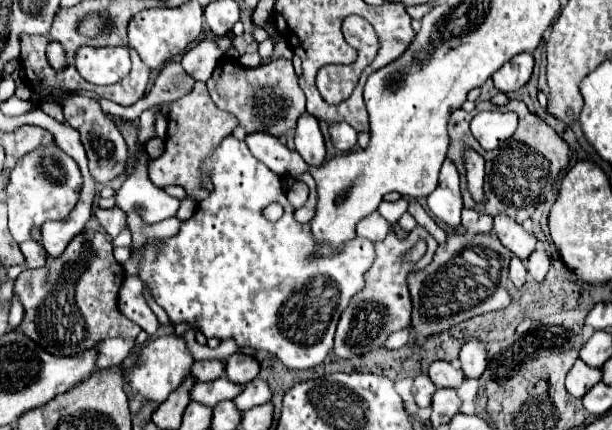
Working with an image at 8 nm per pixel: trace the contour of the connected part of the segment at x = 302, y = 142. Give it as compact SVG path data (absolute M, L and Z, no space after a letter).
M303 114L299 118L295 130L295 148L307 164L319 166L325 162L325 140L319 128L319 120L315 116Z

